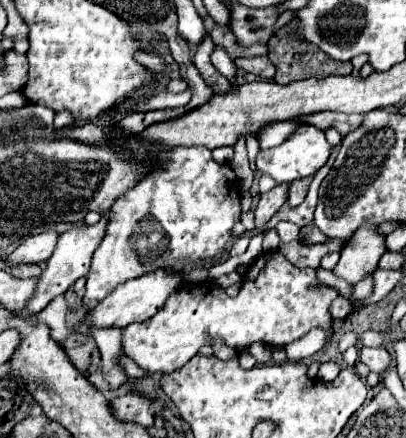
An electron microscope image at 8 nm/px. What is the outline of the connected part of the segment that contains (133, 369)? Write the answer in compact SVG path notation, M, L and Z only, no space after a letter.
M123 356L123 358L120 359L120 364L129 378L140 378L146 375L146 372L141 370L141 368L127 356Z

